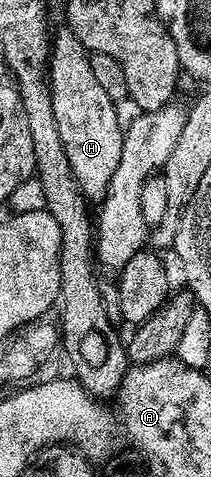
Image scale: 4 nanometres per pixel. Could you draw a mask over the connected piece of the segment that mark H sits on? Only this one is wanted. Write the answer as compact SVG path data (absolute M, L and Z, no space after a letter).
M67 28L54 33L51 38L49 55L49 91L51 92L51 108L55 108L55 128L59 128L59 140L63 140L63 152L67 152L67 160L71 164L71 172L81 189L81 195L87 200L100 200L105 197L111 184L111 176L115 176L115 168L119 168L119 156L123 156L123 127L115 116L115 103L103 87L95 81L91 72L90 51Z

